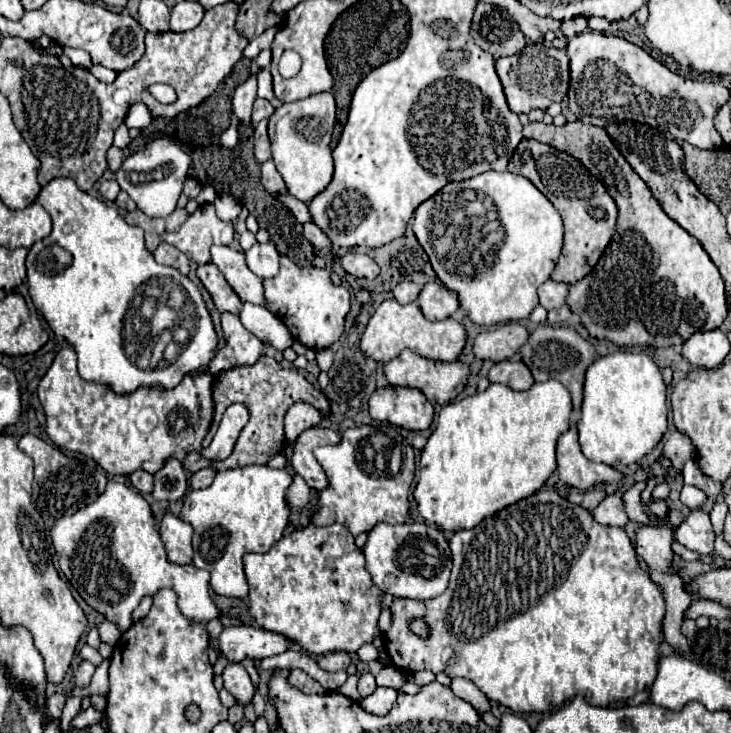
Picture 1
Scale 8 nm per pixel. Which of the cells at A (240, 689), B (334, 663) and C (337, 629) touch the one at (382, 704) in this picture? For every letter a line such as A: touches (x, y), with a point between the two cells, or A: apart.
A: apart
B: apart
C: apart

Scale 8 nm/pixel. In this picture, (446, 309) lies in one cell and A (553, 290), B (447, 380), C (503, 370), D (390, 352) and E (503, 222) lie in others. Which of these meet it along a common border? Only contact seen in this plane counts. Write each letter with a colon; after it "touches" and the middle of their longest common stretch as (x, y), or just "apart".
A: apart
B: apart
C: apart
D: touches (426, 317)
E: touches (451, 291)

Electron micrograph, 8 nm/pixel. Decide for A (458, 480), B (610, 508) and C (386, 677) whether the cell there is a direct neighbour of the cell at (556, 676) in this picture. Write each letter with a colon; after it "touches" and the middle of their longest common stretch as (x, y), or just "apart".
A: touches (496, 511)
B: touches (603, 523)
C: touches (397, 667)

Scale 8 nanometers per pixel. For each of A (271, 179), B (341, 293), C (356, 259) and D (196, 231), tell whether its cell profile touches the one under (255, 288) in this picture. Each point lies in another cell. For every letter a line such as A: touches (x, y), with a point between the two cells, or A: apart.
A: apart
B: touches (263, 292)
C: apart
D: touches (215, 244)

